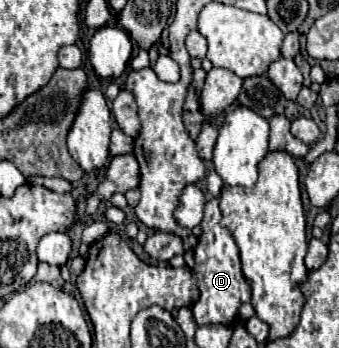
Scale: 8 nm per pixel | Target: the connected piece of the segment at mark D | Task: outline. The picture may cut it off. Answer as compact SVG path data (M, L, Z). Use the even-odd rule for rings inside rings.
M212 198L206 202L204 208L204 220L202 220L202 236L198 238L198 246L194 248L194 276L198 278L198 288L200 288L200 298L192 308L192 314L196 318L198 326L206 324L232 324L240 316L240 306L244 302L250 302L250 286L242 274L240 268L240 256L238 256L238 246L226 226L220 224L222 212L218 208L218 198Z

